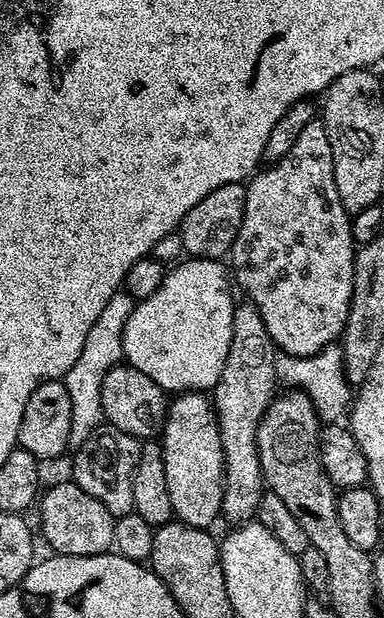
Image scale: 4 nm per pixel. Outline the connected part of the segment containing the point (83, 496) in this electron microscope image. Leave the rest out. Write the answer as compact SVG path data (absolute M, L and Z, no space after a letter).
M71 480L56 482L47 490L48 487L38 498L38 507L40 506L38 534L39 537L41 534L48 541L49 551L70 556L98 556L112 550L116 519L112 517L110 512L106 512L105 506L100 501L94 500L94 496L88 495L87 492L82 492L82 488L78 488L78 484Z

